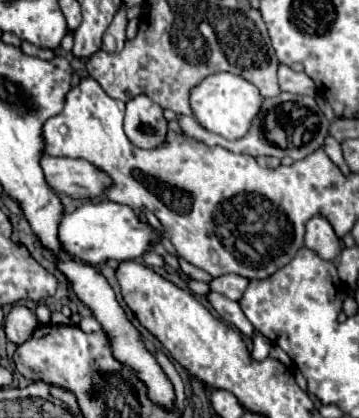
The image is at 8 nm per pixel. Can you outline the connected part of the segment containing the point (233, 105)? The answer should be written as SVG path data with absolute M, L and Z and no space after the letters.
M231 72L211 74L191 92L191 110L199 120L199 124L209 132L215 132L227 140L239 140L247 134L253 118L259 114L261 104L263 96L259 94L257 86L245 80L243 76Z

